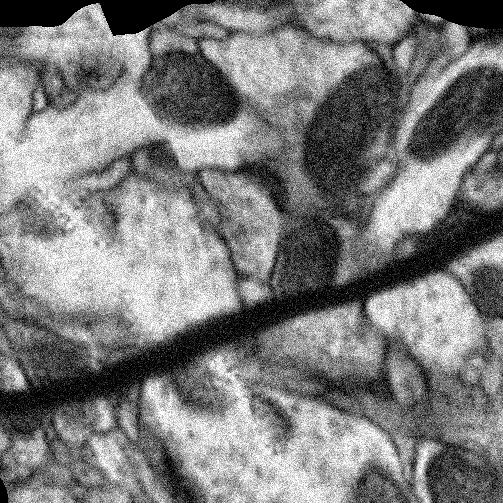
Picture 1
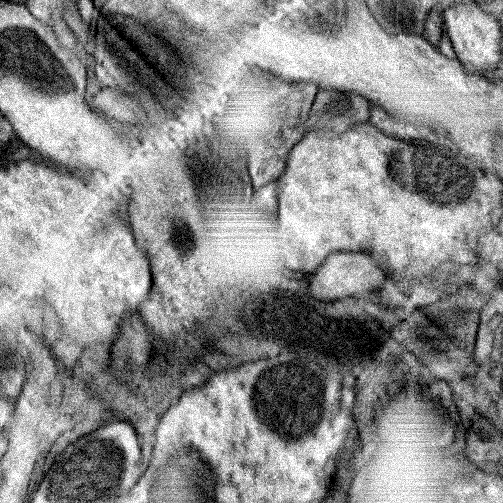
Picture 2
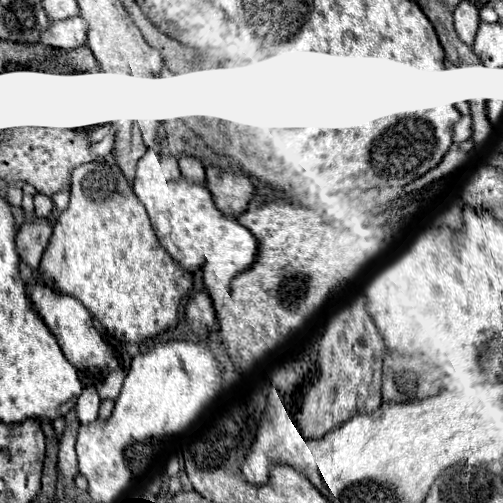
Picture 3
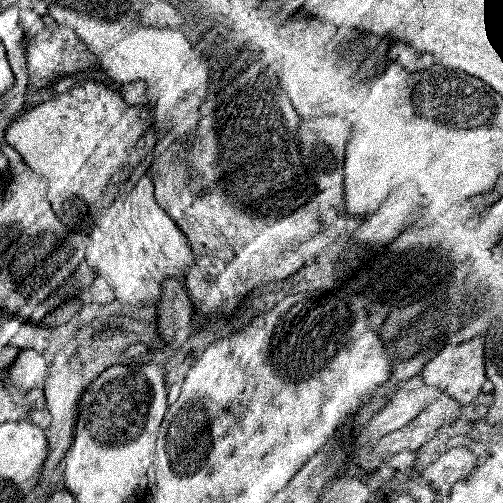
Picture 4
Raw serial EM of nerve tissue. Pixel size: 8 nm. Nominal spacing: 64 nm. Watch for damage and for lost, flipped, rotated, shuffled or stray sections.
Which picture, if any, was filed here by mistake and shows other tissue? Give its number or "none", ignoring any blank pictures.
none

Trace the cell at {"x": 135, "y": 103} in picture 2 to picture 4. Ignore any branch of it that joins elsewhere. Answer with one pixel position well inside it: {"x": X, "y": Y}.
{"x": 162, "y": 15}

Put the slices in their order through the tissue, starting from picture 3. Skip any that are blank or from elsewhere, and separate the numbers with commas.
3, 2, 1, 4

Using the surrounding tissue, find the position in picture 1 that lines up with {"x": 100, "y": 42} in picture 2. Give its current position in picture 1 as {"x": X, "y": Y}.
{"x": 382, "y": 101}

